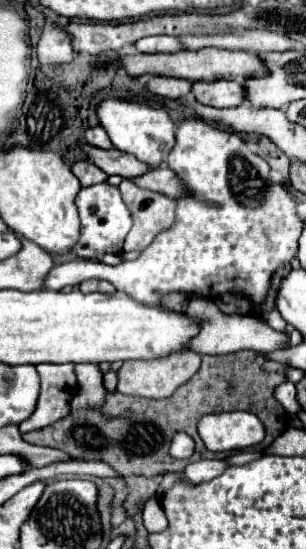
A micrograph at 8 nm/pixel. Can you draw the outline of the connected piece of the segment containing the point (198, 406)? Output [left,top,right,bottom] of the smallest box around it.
[22,351,290,477]

